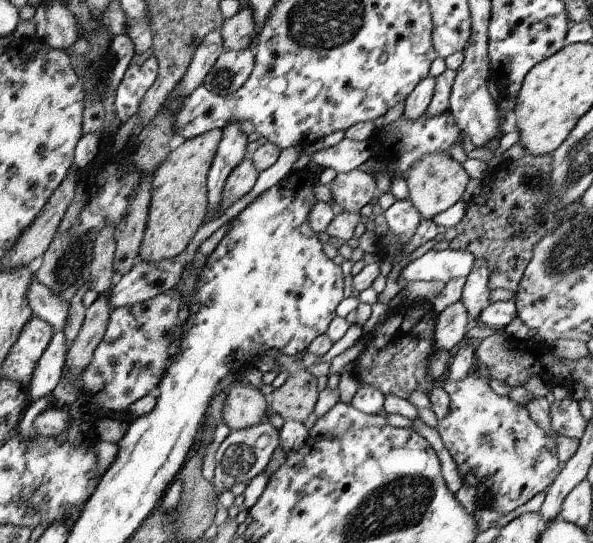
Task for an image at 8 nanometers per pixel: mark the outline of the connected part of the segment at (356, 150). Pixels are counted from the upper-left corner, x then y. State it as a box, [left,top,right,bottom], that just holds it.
[310,138,372,173]

